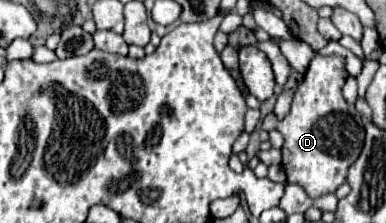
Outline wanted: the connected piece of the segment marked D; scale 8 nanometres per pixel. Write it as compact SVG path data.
M315 55L305 71L305 79L299 85L291 109L283 119L275 119L263 125L265 131L277 129L283 137L283 169L287 173L287 183L297 183L305 189L309 197L321 197L335 193L339 185L345 183L349 167L357 161L365 129L361 115L353 105L343 99L343 85L347 79L345 63L337 55Z

